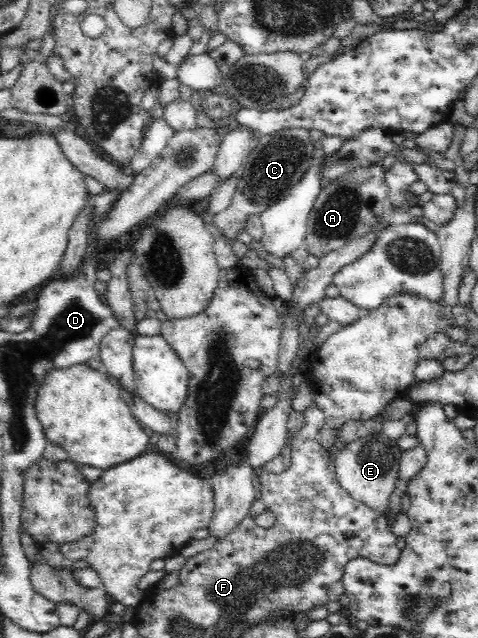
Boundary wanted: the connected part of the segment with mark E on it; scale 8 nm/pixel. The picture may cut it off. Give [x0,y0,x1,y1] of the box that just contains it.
[334,433,401,514]

